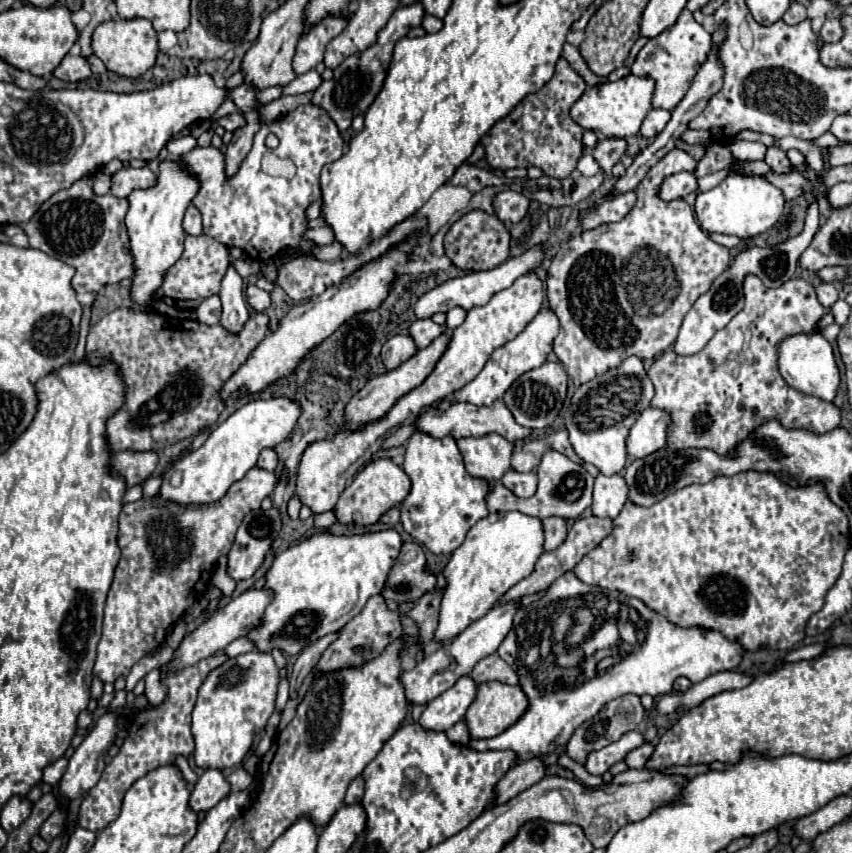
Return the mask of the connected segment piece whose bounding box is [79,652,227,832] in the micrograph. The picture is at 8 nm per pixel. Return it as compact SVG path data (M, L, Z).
M221 652L197 662L191 668L179 670L175 676L163 678L165 686L169 688L169 694L161 706L141 710L133 720L131 720L131 734L125 738L119 754L111 760L111 764L105 766L101 780L87 792L87 796L81 802L79 810L79 826L87 828L91 832L101 832L115 816L119 816L123 796L127 788L145 776L147 772L163 766L163 764L173 764L179 754L189 756L193 752L193 734L191 734L191 712L197 700L197 690L203 684L205 676L223 664L227 658L221 656Z

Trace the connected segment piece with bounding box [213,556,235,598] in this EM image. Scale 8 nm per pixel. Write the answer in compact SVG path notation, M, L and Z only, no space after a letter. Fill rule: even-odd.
M221 556L219 562L217 562L217 568L215 568L215 572L213 572L213 584L223 592L225 598L229 598L229 596L233 594L233 590L235 590L235 582L227 576L225 564L227 564L227 558Z

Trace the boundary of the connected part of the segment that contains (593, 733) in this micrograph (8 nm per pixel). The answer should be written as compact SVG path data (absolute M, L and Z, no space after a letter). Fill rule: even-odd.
M625 694L625 696L621 696L621 698L615 698L615 700L607 702L591 720L583 722L583 724L575 730L575 734L571 736L571 740L569 740L569 744L567 744L567 754L569 754L569 758L575 760L575 762L579 762L581 766L585 766L587 756L589 756L591 752L597 752L599 748L605 748L607 744L613 744L615 740L619 740L619 738L621 738L625 732L629 732L629 730L637 730L639 722L643 720L643 714L645 714L645 708L641 706L639 696L635 696L635 694Z

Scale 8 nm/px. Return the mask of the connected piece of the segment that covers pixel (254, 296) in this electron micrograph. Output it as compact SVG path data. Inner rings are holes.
M255 284L253 286L247 286L245 290L245 296L247 296L247 304L257 310L257 312L263 312L269 308L271 300L269 300L269 294L265 290L259 290Z

